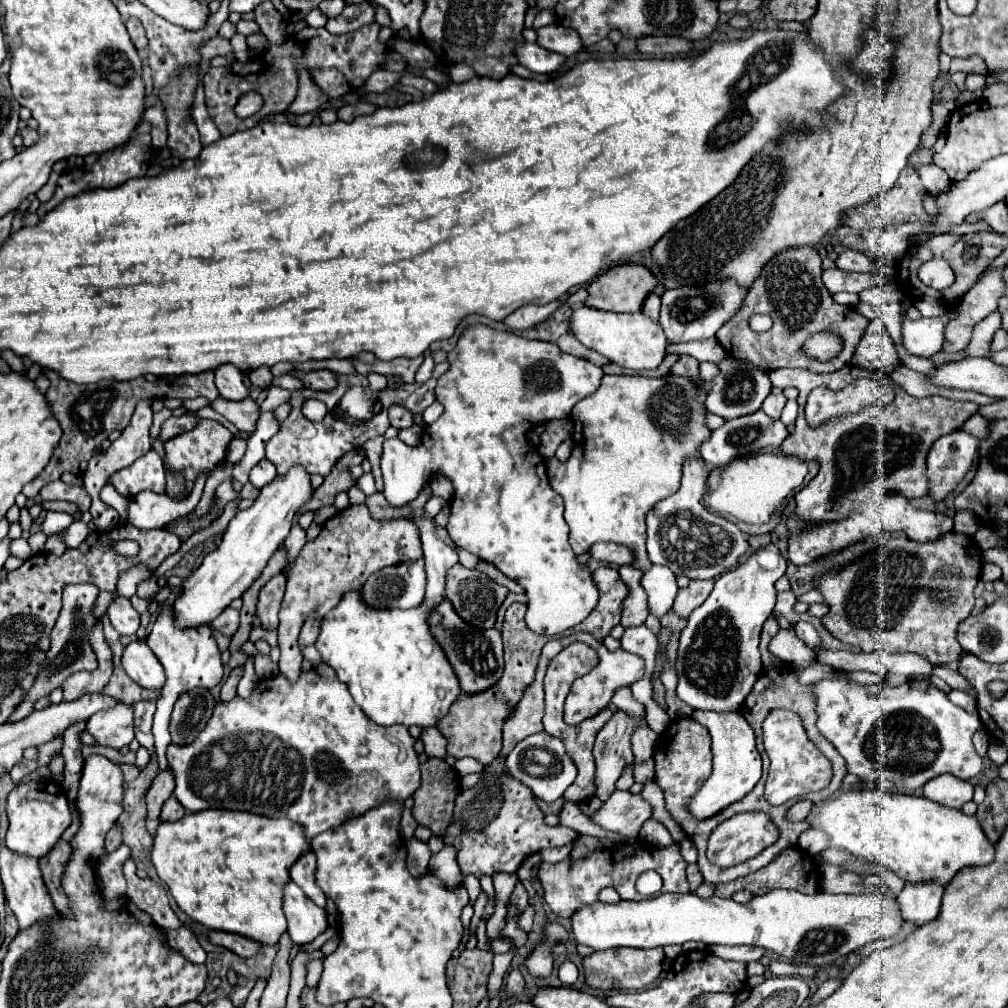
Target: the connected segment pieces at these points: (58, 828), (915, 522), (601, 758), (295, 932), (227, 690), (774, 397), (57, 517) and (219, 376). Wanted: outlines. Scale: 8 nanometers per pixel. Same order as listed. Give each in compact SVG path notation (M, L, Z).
M29 782L23 786L17 786L9 798L7 798L7 816L9 816L9 832L7 832L7 846L19 854L19 856L33 856L43 858L47 856L57 842L61 840L61 834L71 824L71 810L67 804L67 798L63 792L59 796L51 796L45 790L41 790L39 782Z
M899 494L879 504L879 524L887 532L905 532L913 542L935 542L953 530L953 518L913 508Z
M615 712L607 726L597 734L593 758L595 758L595 792L593 796L605 802L615 792L615 782L623 774L623 770L633 762L631 750L631 730L635 728L635 720L627 718L627 714Z
M289 882L285 886L283 910L285 910L287 922L289 922L287 932L289 932L291 940L299 946L313 942L329 926L327 912L323 908L315 906L295 882Z
M235 668L229 674L227 682L221 686L221 702L229 702L229 700L233 700L237 696L237 682L239 682L241 674L243 674L243 668Z
M771 394L771 396L767 396L767 400L763 402L763 408L761 408L761 410L763 410L767 416L771 416L771 418L779 418L785 402L787 402L787 398L785 398L783 394Z
M47 512L42 531L49 537L65 530L73 521L73 516L67 512Z
M219 366L219 370L215 370L215 384L219 396L225 400L239 402L249 396L247 386L243 384L243 374L235 370L235 366Z

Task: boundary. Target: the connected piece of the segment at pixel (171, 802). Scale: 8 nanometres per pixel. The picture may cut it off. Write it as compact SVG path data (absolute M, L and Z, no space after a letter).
M171 796L171 798L165 802L165 806L163 806L161 820L163 820L163 822L177 822L177 820L181 820L185 814L187 814L187 810L183 810L183 806L179 806L179 802L175 802L175 798Z

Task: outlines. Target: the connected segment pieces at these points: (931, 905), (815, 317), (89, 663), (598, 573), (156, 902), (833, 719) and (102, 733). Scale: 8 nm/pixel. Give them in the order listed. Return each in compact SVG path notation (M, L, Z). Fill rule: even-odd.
M905 884L903 892L897 896L901 918L915 926L925 926L937 920L941 910L941 896L943 896L941 886Z
M799 246L799 248L785 248L781 252L777 252L761 270L759 278L755 280L755 284L751 286L743 308L739 310L737 316L733 316L719 332L717 332L717 340L721 342L721 346L727 350L727 354L743 358L755 366L759 366L765 372L771 372L775 368L807 368L811 372L835 372L841 370L843 366L847 366L851 362L851 356L861 340L861 336L867 330L869 320L865 316L861 316L855 306L841 306L837 304L831 294L825 290L823 282L821 282L821 256L815 248L809 246ZM753 314L767 314L773 318L773 328L757 334L749 328L749 318ZM819 330L837 330L843 334L845 346L843 346L843 354L839 354L839 358L831 360L831 362L815 362L807 356L801 354L801 346L803 342L819 332Z
M71 584L63 590L63 610L59 614L57 624L51 630L51 648L45 654L45 660L39 664L39 674L35 676L33 686L25 692L23 700L37 702L43 696L49 696L55 688L59 688L65 678L77 670L93 672L99 664L95 654L91 654L91 646L87 646L87 630L91 630L95 618L91 614L91 606L97 600L99 590L93 584Z
M601 566L595 570L595 580L599 586L599 604L595 610L579 624L579 630L593 634L597 640L603 640L611 628L615 628L621 620L621 604L629 594L627 584L619 578L617 570L609 566Z
M129 858L125 862L123 872L125 872L125 878L127 878L127 900L131 900L139 910L147 912L151 916L151 920L163 930L181 926L179 918L175 916L175 912L169 906L165 890L151 878L141 880L135 874L137 866L135 866L133 858Z
M821 680L815 684L815 696L819 714L817 728L823 730L825 738L845 758L847 770L859 776L863 782L885 778L897 788L913 792L941 774L953 774L961 780L971 780L981 772L983 760L971 742L973 734L981 726L979 716L951 704L947 694L935 688L929 680L913 680L913 684L905 682L901 688L887 688L885 684L859 686L845 680Z
M117 702L113 708L93 714L87 720L87 732L101 746L115 750L127 746L133 740L133 706Z

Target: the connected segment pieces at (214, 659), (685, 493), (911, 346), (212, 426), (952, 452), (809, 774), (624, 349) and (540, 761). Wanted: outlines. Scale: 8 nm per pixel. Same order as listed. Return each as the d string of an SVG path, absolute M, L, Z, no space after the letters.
M171 606L163 608L161 616L157 618L151 636L147 636L147 646L151 648L151 652L159 658L159 662L165 668L167 674L167 686L163 688L159 700L157 700L157 712L155 712L155 722L153 722L153 736L155 736L155 754L157 754L157 762L159 762L159 770L167 770L167 746L171 742L169 738L169 714L173 710L175 700L183 694L189 692L193 688L205 688L211 690L213 686L217 686L223 678L223 664L221 664L221 652L217 648L217 642L213 638L213 632L209 626L199 626L197 630L175 630L173 626L173 610Z
M689 456L683 462L681 486L669 498L663 498L647 514L647 554L653 564L667 566L687 578L717 578L737 566L739 556L747 552L745 534L729 520L705 510L701 498L707 492L707 466L703 458Z
M939 316L933 322L909 322L903 318L903 346L909 354L919 358L931 358L941 352L943 330L947 326L947 316Z
M199 420L199 424L193 430L165 442L165 460L163 460L163 464L167 464L169 472L175 470L175 472L183 474L183 478L185 478L185 490L183 492L189 494L199 474L209 474L209 472L213 472L215 466L225 462L225 454L227 454L227 446L229 446L231 438L233 438L231 432L225 426L221 426L219 422Z
M955 430L937 438L927 456L927 494L941 502L945 500L957 484L963 480L971 468L975 454L979 450L979 440L963 430Z
M784 709L772 711L763 722L763 742L765 752L771 760L765 786L765 798L771 806L779 806L789 800L797 800L809 792L819 792L827 788L833 770L829 768L827 758L807 738L801 718L796 713Z
M579 306L573 310L571 328L575 330L575 338L587 348L603 354L611 362L631 368L631 370L655 370L665 358L667 338L657 320L651 320L645 314L615 314L603 310L589 310L587 306Z
M539 732L539 734L533 734L533 736L521 740L513 748L513 752L507 756L507 768L519 782L527 784L533 790L535 798L539 798L547 804L561 798L563 792L573 784L573 780L577 776L577 768L575 768L573 760L569 758L569 754L565 752L563 742L545 732Z

